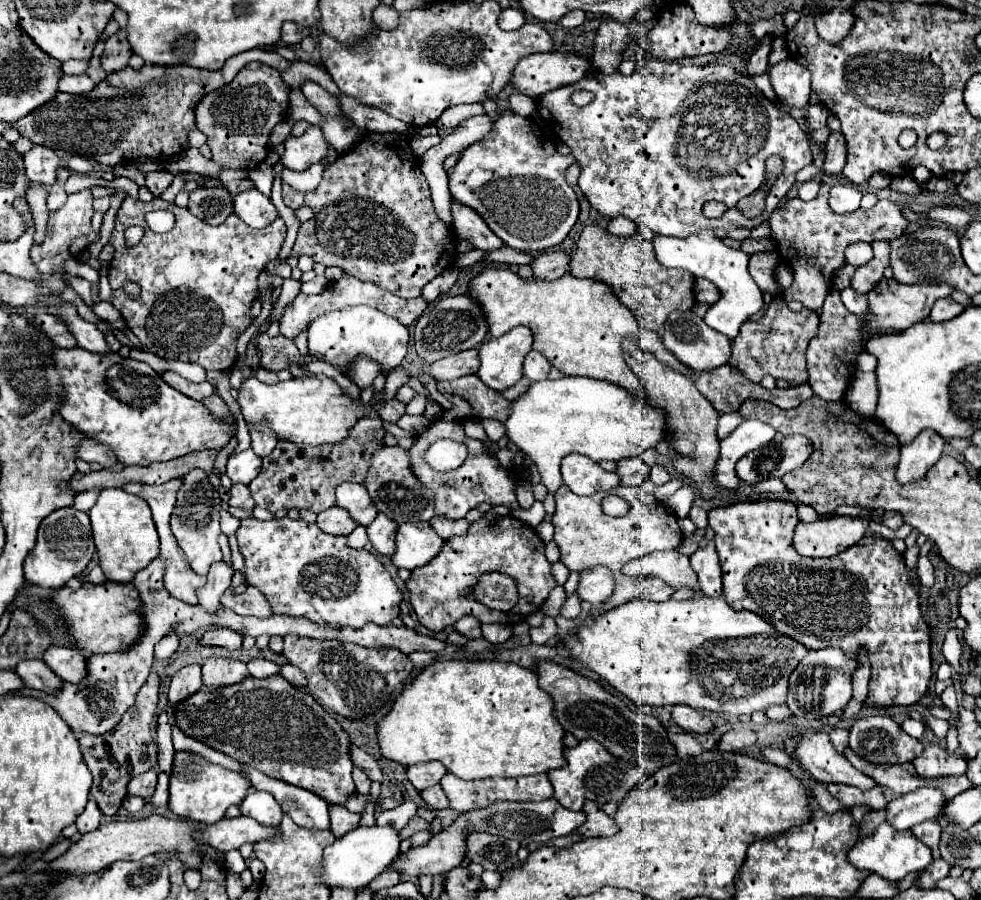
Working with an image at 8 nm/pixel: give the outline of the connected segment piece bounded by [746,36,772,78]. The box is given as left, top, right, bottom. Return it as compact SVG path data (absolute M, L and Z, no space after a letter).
M768 36L762 38L758 50L750 56L748 66L746 66L748 76L754 78L754 76L760 76L760 74L766 72L766 68L768 68L768 54L770 54L770 40L772 40L772 38L768 38Z

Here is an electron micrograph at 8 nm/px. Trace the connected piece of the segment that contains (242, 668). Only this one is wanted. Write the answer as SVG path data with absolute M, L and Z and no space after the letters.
M210 658L202 666L202 684L208 688L224 688L250 678L248 668L240 660Z

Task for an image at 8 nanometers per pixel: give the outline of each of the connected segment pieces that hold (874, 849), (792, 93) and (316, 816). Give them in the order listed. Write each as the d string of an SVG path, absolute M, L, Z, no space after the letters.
M882 822L866 840L858 842L850 850L848 858L860 870L876 872L888 880L900 880L914 870L920 872L922 868L926 868L932 862L932 850L922 844L910 830L896 830L890 822Z
M786 60L776 66L770 66L768 74L780 102L794 108L808 106L812 88L810 88L810 72L806 66L796 64L796 60Z
M242 764L242 770L246 770L250 784L256 790L270 792L276 802L282 806L284 814L288 814L298 826L302 828L320 828L328 830L330 820L328 820L328 802L322 800L320 796L302 790L298 786L290 786L282 780L274 780L262 772L258 772L254 766Z

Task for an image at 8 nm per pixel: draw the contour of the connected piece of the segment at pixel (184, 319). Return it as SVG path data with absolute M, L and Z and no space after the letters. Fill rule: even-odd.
M124 198L120 210L116 214L116 228L112 232L110 244L114 246L114 258L110 262L110 286L112 286L112 304L120 310L128 328L138 336L142 346L166 360L180 360L200 364L204 370L228 370L238 358L238 338L252 324L252 302L258 298L258 274L266 268L270 260L274 260L284 244L286 224L282 218L274 220L270 226L262 230L252 230L246 226L236 214L230 214L224 224L210 226L190 214L188 208L178 208L174 202L152 200L140 202L134 198ZM150 210L170 210L176 218L176 224L166 234L156 234L148 228L144 214ZM128 226L142 226L144 238L136 246L126 246L124 230ZM134 282L140 286L140 294L136 298L124 292L124 284Z

